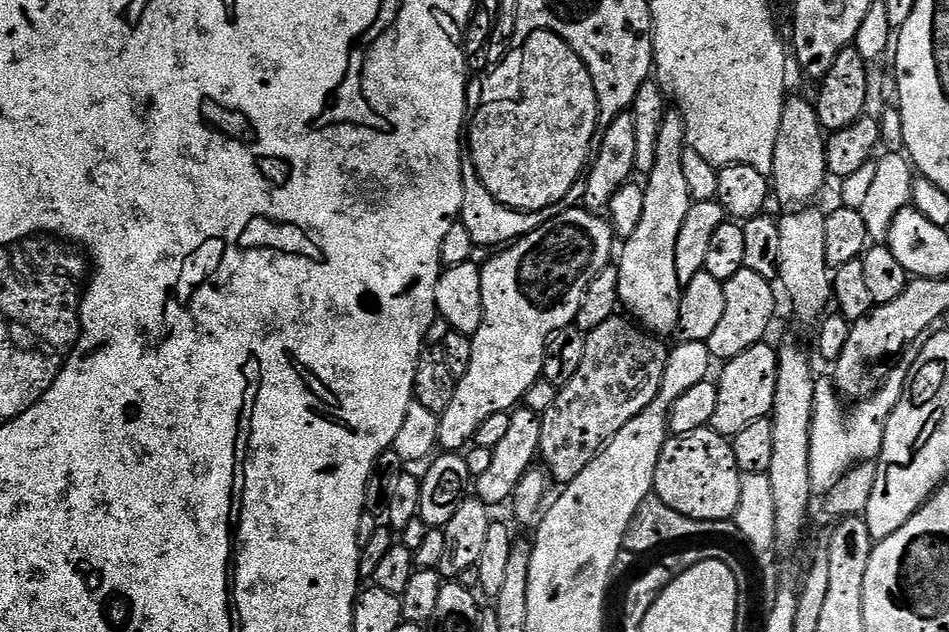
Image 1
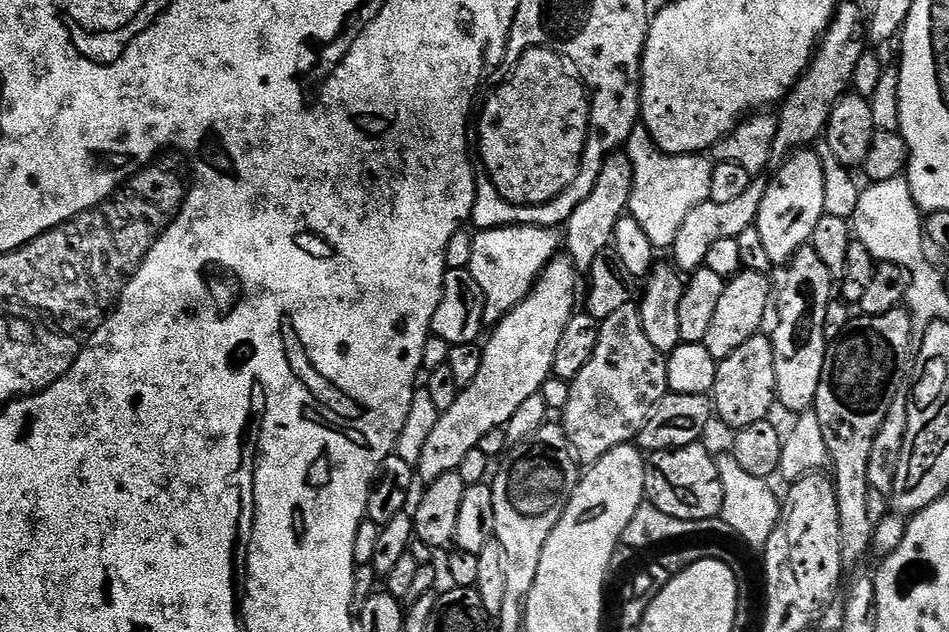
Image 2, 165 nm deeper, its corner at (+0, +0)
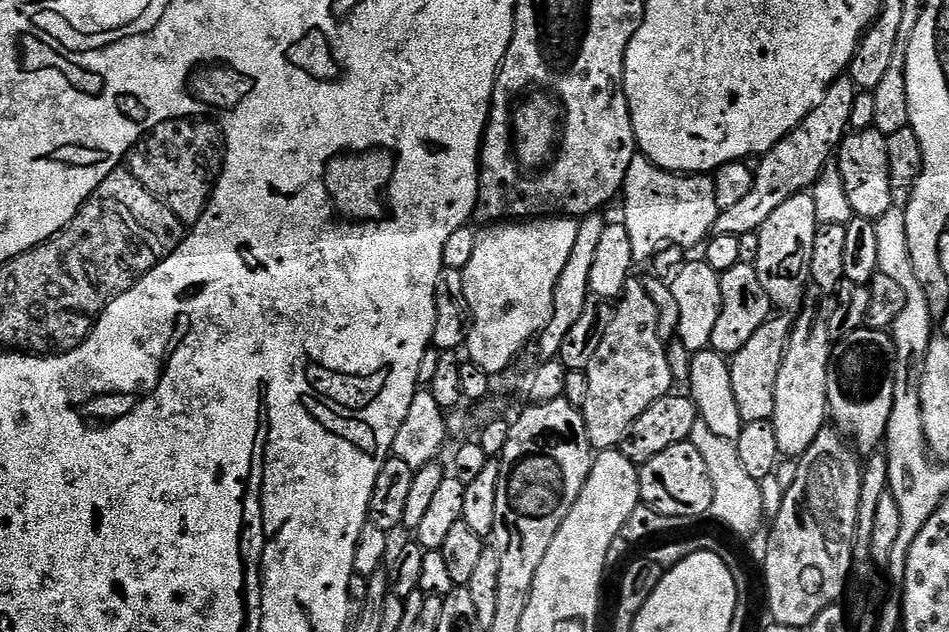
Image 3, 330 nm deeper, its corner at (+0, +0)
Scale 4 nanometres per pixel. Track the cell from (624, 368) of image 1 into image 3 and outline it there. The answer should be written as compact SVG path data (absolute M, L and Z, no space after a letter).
M633 278L615 301L602 346L588 367L590 391L582 409L586 434L597 453L619 449L628 432L654 403L673 391L666 342L659 337L659 312L639 279Z

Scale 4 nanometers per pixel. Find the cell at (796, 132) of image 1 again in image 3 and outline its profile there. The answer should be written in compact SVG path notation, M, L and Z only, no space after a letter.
M800 192L790 198L770 214L760 228L758 258L755 270L762 281L762 287L770 298L773 309L799 309L804 303L812 278L812 259L814 258L814 238L818 221L815 214L815 198L808 192Z

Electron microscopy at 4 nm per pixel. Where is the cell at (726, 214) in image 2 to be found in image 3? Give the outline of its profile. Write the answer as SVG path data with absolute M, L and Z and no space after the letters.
M851 75L841 76L824 95L820 105L783 142L759 157L757 164L760 165L755 165L756 181L750 194L746 194L746 198L742 198L738 206L721 212L716 220L715 235L730 234L742 237L748 232L759 232L762 225L770 218L770 214L778 210L778 206L782 206L800 192L808 192L816 184L823 168L834 160L840 143L849 135L857 91Z

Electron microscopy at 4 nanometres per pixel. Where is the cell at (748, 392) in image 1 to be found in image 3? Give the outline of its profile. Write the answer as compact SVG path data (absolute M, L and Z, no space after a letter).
M773 315L762 326L758 326L754 338L750 338L750 342L746 342L746 346L742 346L742 350L731 357L734 398L738 401L738 412L742 414L745 424L771 420L774 414L778 374L788 350L788 341L792 338L793 321L784 316L787 315Z

